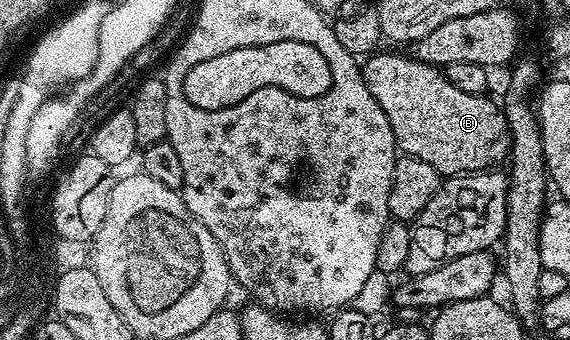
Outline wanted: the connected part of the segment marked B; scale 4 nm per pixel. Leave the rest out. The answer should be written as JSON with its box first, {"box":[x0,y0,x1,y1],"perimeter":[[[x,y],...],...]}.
{"box":[361,49,510,177],"perimeter":[[[381,49],[364,60],[361,72],[367,89],[371,89],[371,97],[379,101],[383,113],[387,113],[387,121],[391,121],[398,148],[408,158],[427,161],[438,175],[452,177],[458,173],[493,169],[500,164],[497,162],[501,158],[504,160],[510,154],[509,127],[504,110],[497,108],[488,94],[463,93],[463,89],[445,78],[442,68],[433,67],[407,53],[396,55],[393,51]]]}

